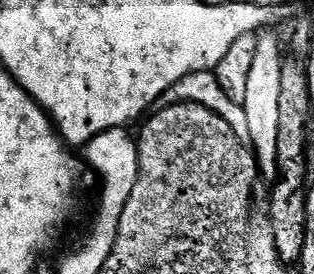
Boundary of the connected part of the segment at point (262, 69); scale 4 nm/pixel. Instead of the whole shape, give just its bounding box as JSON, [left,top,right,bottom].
[243,30,283,177]

